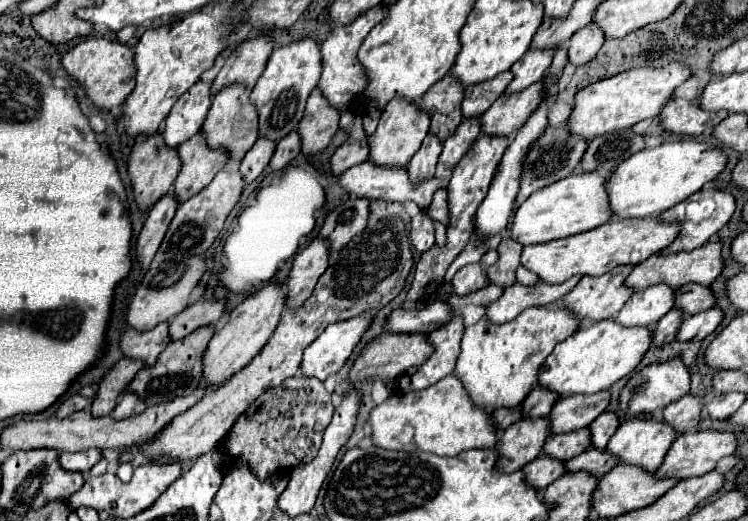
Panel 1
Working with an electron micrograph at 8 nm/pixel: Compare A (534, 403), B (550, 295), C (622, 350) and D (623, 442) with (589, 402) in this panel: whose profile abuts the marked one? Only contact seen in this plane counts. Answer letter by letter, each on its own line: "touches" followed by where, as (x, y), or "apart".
A: touches (551, 408)
B: apart
C: touches (582, 394)
D: apart

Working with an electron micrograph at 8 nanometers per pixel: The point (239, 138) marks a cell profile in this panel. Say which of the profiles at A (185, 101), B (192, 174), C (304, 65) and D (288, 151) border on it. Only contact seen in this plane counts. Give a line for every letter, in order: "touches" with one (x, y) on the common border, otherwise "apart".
A: touches (206, 115)
B: touches (214, 149)
C: touches (256, 112)
D: apart

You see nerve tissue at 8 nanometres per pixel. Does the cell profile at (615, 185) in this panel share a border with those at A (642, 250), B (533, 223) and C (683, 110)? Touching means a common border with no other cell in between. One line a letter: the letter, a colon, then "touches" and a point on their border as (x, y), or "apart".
A: touches (633, 218)
B: touches (607, 197)
C: touches (686, 137)

